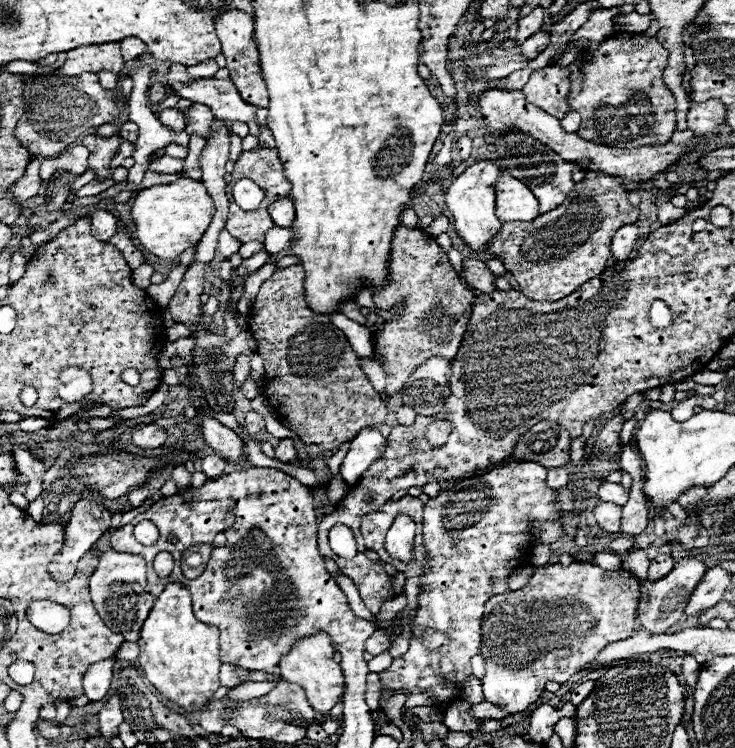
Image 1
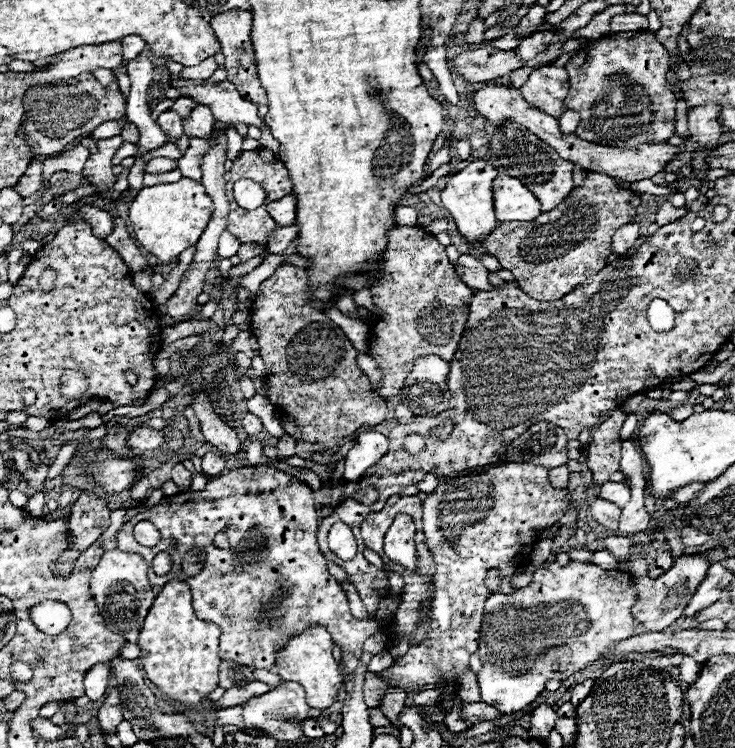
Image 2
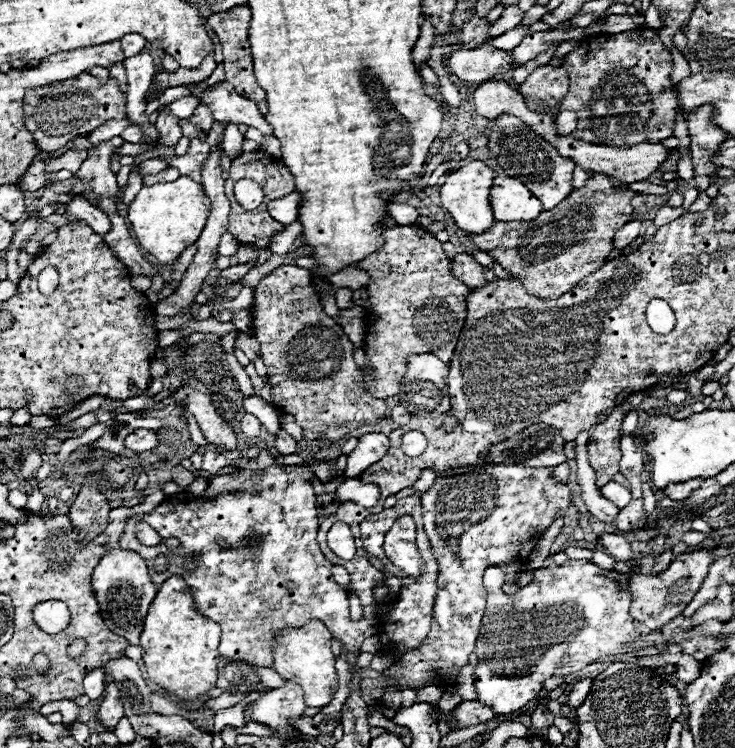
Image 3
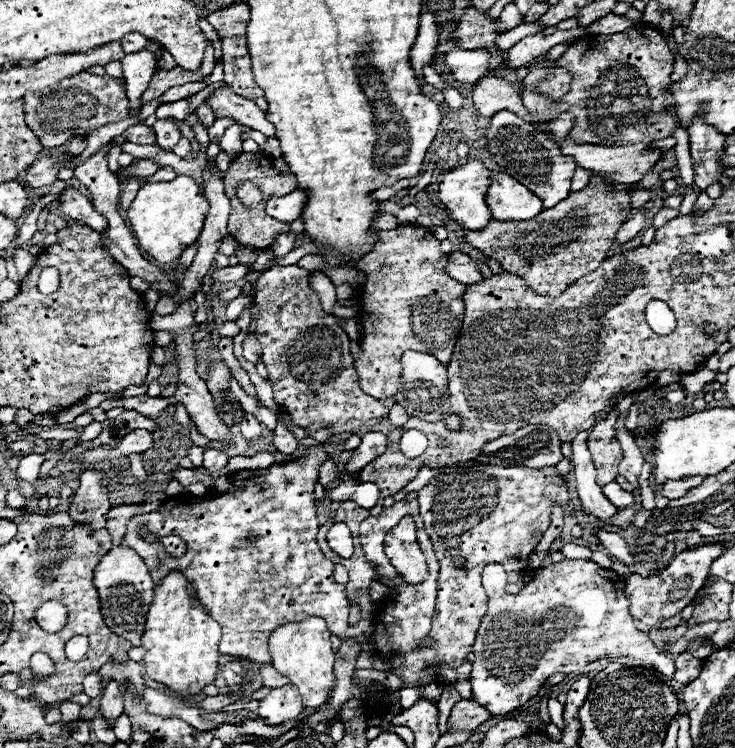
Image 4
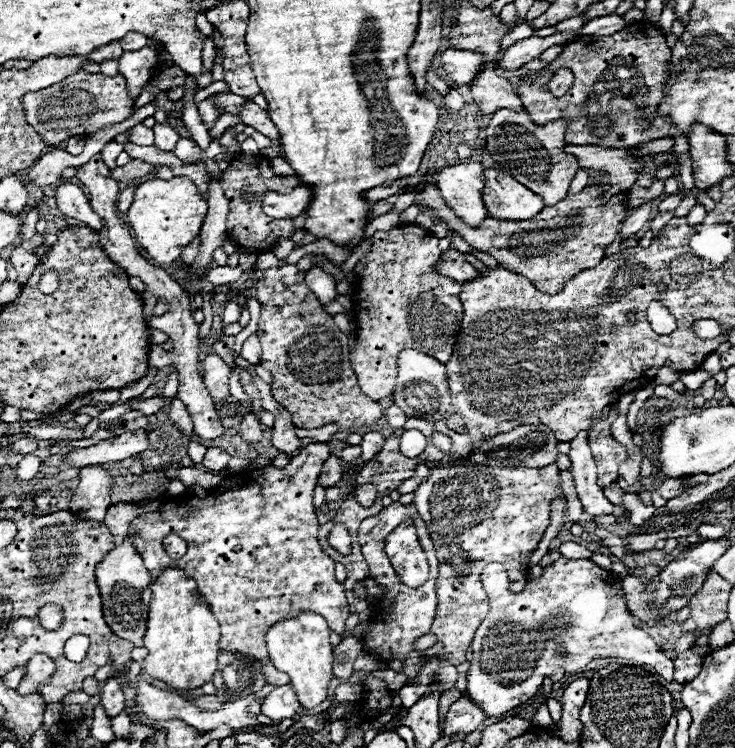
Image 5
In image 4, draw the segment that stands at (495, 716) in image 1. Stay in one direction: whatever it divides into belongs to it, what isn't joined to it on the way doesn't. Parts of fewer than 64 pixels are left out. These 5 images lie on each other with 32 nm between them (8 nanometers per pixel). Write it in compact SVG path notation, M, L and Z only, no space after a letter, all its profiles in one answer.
M460 700L458 704L454 704L452 714L448 718L448 732L454 730L474 730L476 726L480 726L482 722L490 720L492 714L480 706L474 700Z

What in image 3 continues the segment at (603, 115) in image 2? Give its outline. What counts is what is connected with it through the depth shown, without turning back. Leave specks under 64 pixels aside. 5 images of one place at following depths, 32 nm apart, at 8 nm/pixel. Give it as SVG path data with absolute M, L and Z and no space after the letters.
M636 28L620 34L600 34L596 38L584 38L578 48L574 48L564 64L570 74L570 90L568 96L562 100L560 110L572 108L578 112L578 128L572 132L574 138L604 144L604 146L636 146L642 142L658 144L672 136L674 132L674 118L676 118L676 94L672 90L670 72L672 72L672 54L664 48L658 40L658 34L650 28Z

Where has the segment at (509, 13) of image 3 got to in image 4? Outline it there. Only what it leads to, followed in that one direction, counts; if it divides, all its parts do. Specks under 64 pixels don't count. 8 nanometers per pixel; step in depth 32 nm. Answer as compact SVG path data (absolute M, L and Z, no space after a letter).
M514 3L507 4L497 20L494 31L506 32L522 22L523 15Z

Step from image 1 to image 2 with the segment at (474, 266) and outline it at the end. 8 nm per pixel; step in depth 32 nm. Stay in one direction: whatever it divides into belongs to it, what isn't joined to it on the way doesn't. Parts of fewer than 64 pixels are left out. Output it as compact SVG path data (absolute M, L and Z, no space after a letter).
M460 256L456 274L460 276L460 280L464 280L464 284L468 284L474 290L490 290L492 288L490 270L484 268L484 264L480 260L476 260L474 256Z

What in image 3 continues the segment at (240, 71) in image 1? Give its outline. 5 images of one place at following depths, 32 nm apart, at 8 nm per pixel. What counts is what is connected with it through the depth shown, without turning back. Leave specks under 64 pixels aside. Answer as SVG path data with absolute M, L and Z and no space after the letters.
M240 6L226 12L218 12L208 18L208 24L220 38L220 44L224 48L224 68L226 68L226 82L234 84L236 92L248 100L260 102L266 100L266 92L260 88L256 76L254 76L252 50L248 44L248 28L250 28L250 10Z

